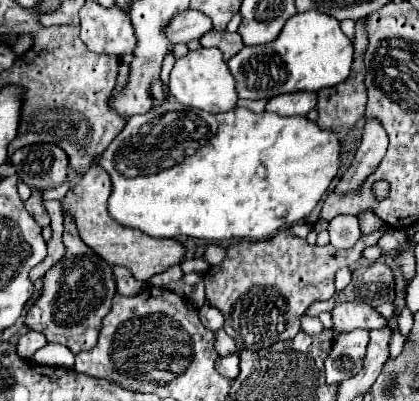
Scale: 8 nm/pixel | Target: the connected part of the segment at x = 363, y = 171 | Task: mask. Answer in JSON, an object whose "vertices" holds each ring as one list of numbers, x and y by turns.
{"vertices":[[367,121,363,141,355,153,355,159,349,167,349,171,341,177,341,181,335,187,335,193,339,195,353,195,359,191,359,187,365,183,365,179,379,167,381,159,387,151,387,133,381,127,379,121]]}

